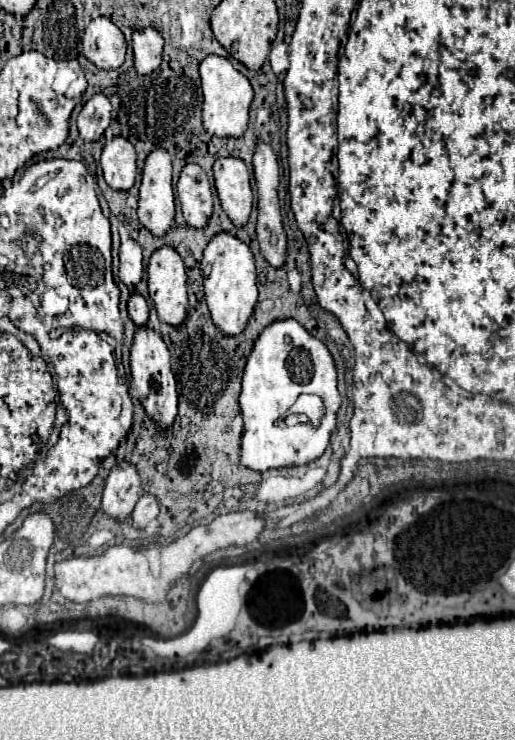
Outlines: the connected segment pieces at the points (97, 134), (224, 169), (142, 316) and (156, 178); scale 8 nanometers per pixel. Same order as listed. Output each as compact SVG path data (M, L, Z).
M95 94L91 100L85 102L83 110L79 112L77 118L79 134L85 142L95 142L103 136L109 124L111 124L111 104L103 94Z
M219 158L213 166L213 172L221 208L237 228L243 228L253 206L247 166L239 158Z
M133 292L129 302L127 302L127 308L129 308L129 318L133 320L135 326L145 326L147 324L147 318L149 318L149 306L147 306L147 300Z
M153 150L143 168L139 188L139 222L153 234L163 236L175 224L175 196L171 188L171 154Z

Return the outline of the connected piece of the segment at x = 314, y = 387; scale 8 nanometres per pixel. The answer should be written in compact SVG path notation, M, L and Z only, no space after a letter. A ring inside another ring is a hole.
M279 320L273 322L271 326L267 326L261 336L257 338L251 356L247 358L247 366L243 372L243 390L239 396L239 404L241 404L241 414L243 414L243 444L241 444L241 466L257 470L257 472L265 472L271 468L291 468L291 466L301 466L301 464L309 464L317 458L321 458L321 454L325 452L329 446L331 436L338 431L337 413L342 404L340 393L337 392L337 372L335 372L335 362L329 354L329 350L325 348L325 344L321 340L317 340L315 336L311 336L297 320ZM299 394L309 394L309 396L321 396L323 404L327 406L327 414L321 416L321 424L309 424L309 426L317 426L313 430L304 430L303 435L297 438L297 432L293 430L283 430L277 428L275 422L281 414L285 414L285 410L293 404L293 400Z

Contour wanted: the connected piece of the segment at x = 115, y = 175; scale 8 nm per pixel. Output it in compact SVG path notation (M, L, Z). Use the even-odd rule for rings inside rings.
M113 138L101 154L101 168L105 182L113 190L127 192L137 178L137 166L133 166L133 146L125 138Z

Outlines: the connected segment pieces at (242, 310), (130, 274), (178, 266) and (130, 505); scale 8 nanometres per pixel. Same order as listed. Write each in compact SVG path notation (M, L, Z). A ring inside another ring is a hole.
M217 234L203 252L201 274L205 284L207 308L215 326L223 336L239 336L245 330L247 320L251 318L257 304L257 274L249 246L231 234Z
M127 240L121 244L121 266L119 266L119 278L127 288L133 288L139 284L143 276L143 256L141 246L135 240Z
M171 246L159 248L149 260L149 296L161 322L183 328L187 322L187 274L183 260Z
M129 464L125 468L113 468L105 482L101 508L109 518L123 522L131 516L139 496L141 496L141 482L135 466Z

